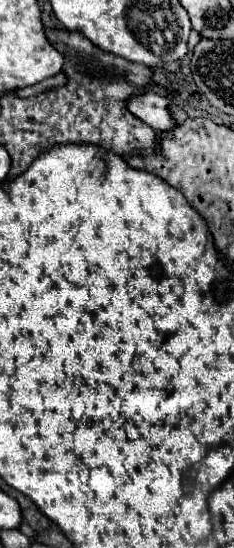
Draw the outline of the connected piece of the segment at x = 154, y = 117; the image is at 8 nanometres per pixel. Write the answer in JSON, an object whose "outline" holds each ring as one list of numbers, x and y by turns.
{"outline":[[146,93,140,97,132,97,128,101,128,109,132,115,142,119,146,125,154,127,156,131,172,131,176,127,176,121,172,119,170,105,166,97,156,95,156,93]]}

